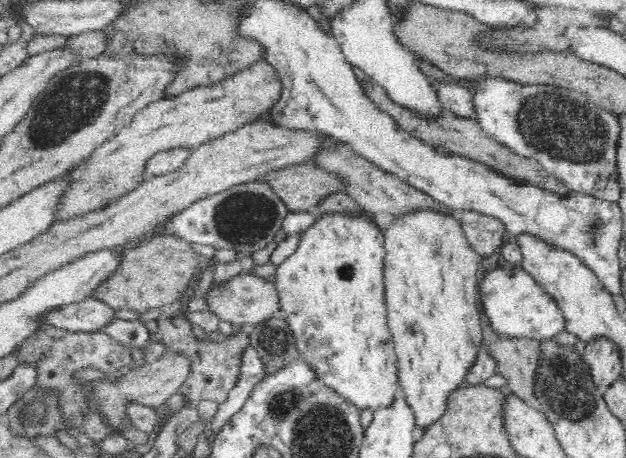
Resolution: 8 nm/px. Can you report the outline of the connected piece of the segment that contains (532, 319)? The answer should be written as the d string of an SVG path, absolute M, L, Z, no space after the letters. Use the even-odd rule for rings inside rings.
M502 264L487 274L481 282L481 293L485 309L492 325L500 334L513 337L528 337L535 341L555 337L567 329L567 317L563 315L557 299L548 293L524 269Z

